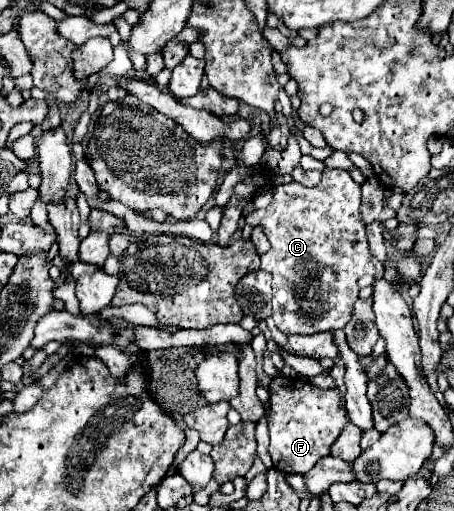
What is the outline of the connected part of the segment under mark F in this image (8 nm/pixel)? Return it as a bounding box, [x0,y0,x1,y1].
[269,375,347,473]

